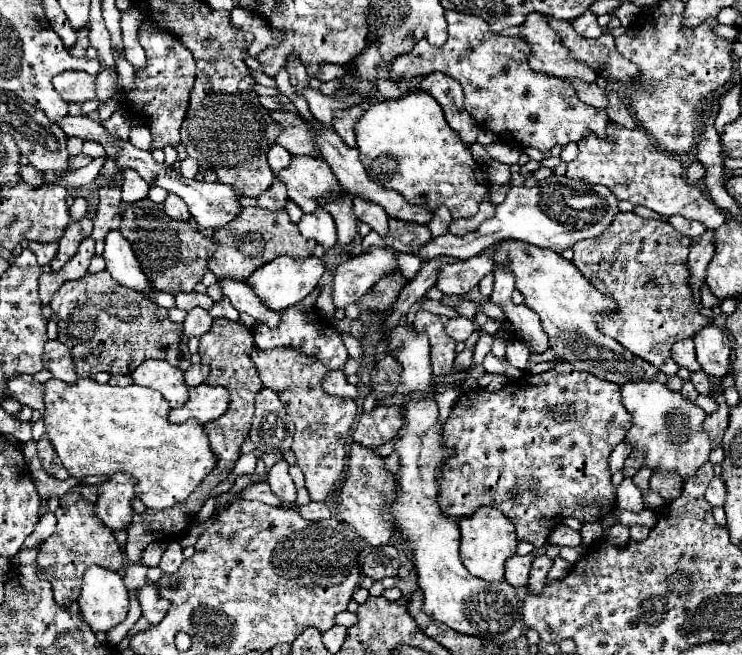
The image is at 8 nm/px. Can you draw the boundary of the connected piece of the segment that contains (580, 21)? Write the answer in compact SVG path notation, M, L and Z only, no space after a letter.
M587 10L583 16L573 20L573 28L583 38L599 38L603 34L601 26L597 24L597 16L591 10Z

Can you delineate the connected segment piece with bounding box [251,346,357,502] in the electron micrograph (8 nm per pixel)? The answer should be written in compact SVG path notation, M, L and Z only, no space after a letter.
M279 346L271 350L253 348L251 360L257 366L263 386L277 392L281 404L285 406L287 414L291 416L297 428L291 450L297 456L297 466L305 474L305 488L311 500L325 502L327 498L337 494L343 482L345 456L347 456L345 442L353 426L353 420L357 416L355 400L329 396L327 392L323 392L321 380L329 370L317 358L311 358L297 348L289 348L289 346L287 348Z

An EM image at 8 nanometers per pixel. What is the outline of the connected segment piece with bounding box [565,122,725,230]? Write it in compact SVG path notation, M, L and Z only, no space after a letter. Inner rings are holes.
M609 122L609 132L605 132L605 138L585 136L585 140L577 142L579 154L567 164L565 174L567 178L583 180L585 184L603 184L617 196L617 200L647 207L661 216L679 214L705 224L707 230L719 228L725 222L725 212L721 212L721 208L717 208L697 186L687 183L678 155L674 157L660 150L648 136L645 132L641 135L641 132Z

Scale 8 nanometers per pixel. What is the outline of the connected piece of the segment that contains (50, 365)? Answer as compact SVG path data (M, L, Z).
M49 340L45 344L45 354L43 354L43 364L47 370L53 372L55 378L67 382L67 384L73 384L77 382L77 370L75 370L75 364L73 364L73 358L71 358L71 352L65 344L61 344L59 340Z

